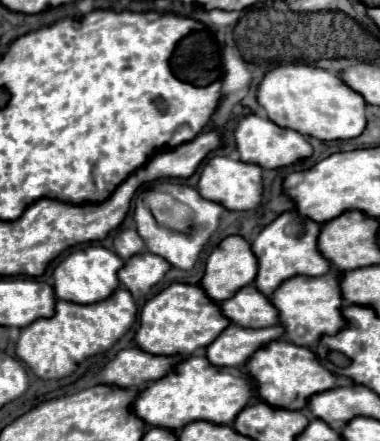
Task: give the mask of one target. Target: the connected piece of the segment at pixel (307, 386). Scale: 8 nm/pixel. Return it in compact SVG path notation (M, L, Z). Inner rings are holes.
M278 339L260 347L248 361L246 369L258 387L258 395L268 405L280 409L304 409L312 395L336 387L336 377L320 365L318 357L308 347L294 345L286 339Z

